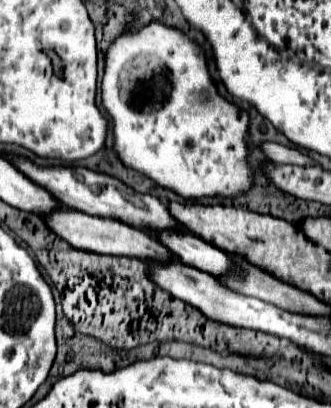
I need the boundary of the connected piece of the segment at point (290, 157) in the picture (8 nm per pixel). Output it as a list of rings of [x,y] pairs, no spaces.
[[[263,142],[261,144],[261,150],[263,154],[273,160],[275,164],[299,164],[299,166],[307,166],[311,164],[311,160],[301,154],[299,150],[293,150],[293,148],[287,148],[287,146],[281,146],[277,142]]]

